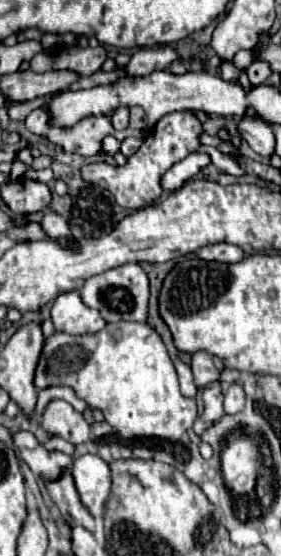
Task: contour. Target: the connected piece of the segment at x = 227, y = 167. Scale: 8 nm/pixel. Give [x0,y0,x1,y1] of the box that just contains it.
[198,145,246,176]

